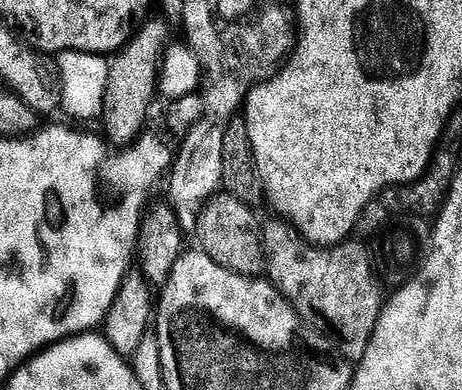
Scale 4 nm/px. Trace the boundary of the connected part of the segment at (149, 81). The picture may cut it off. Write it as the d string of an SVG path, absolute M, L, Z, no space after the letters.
M161 24L140 25L133 39L112 57L109 65L109 81L106 82L104 111L99 123L105 127L103 136L110 145L129 146L142 135L141 127L149 116L149 107L153 104L153 96L158 95L157 73L167 48L165 28Z

